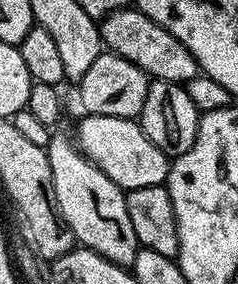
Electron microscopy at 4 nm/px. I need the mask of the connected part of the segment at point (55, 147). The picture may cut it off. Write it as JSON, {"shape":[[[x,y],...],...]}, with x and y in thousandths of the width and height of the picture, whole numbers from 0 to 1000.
{"shape":[[[256,458],[218,465],[197,521],[239,754],[256,761],[261,785],[298,806],[311,845],[336,866],[416,891],[483,933],[555,944],[584,859],[550,792],[550,761],[534,750],[529,676],[349,542],[294,465],[286,475]]]}

